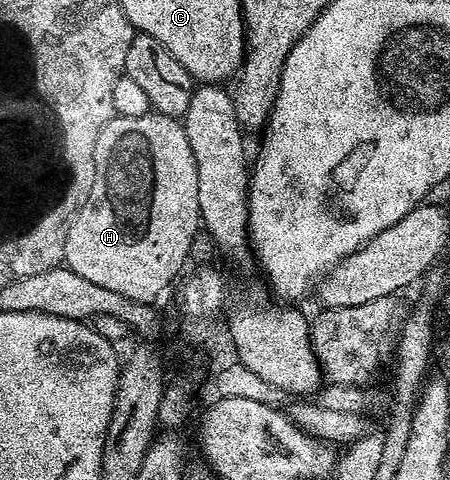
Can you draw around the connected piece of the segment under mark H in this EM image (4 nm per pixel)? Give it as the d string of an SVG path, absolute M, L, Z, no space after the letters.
M151 113L144 117L115 117L104 125L104 129L98 132L96 137L96 181L92 185L90 200L78 211L78 215L72 221L68 229L68 241L66 242L65 266L71 271L80 273L80 277L102 286L103 289L113 289L123 297L128 297L137 303L154 303L157 295L177 277L182 271L182 266L187 266L192 249L192 241L198 236L200 230L200 197L196 185L196 157L192 157L192 145L188 145L186 128L177 118Z

